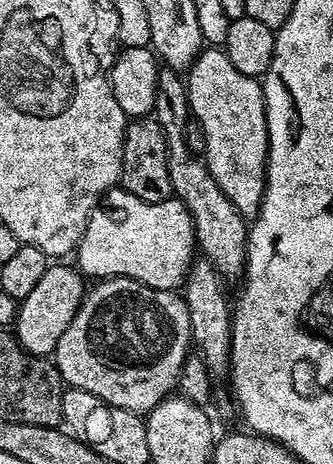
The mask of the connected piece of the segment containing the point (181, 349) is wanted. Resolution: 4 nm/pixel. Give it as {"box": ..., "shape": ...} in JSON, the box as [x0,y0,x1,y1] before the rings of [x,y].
{"box":[54,278,194,416],"shape":[[[106,278],[87,291],[74,320],[58,340],[54,361],[61,378],[71,388],[94,392],[107,406],[145,416],[177,389],[179,374],[194,343],[190,332],[190,312],[183,297],[170,290],[155,290],[129,278]]]}

